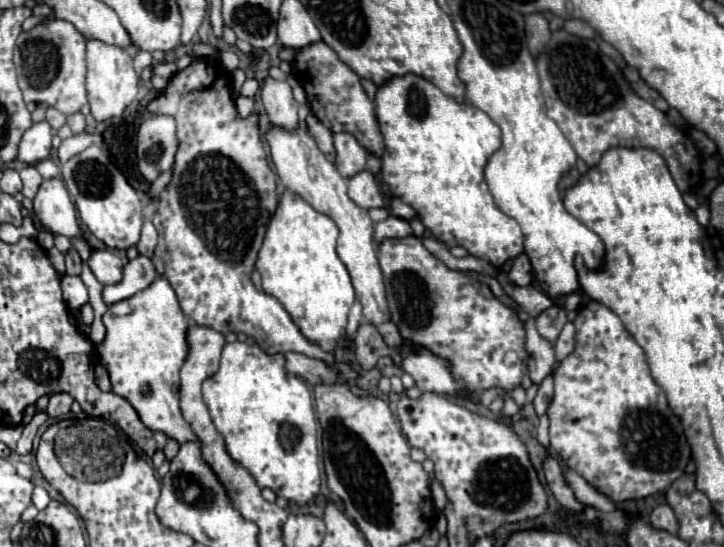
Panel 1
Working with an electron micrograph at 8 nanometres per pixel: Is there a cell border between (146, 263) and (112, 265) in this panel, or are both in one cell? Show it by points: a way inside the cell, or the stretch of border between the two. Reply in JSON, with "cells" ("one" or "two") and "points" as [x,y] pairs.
{"cells":"two","points":[[103,285],[112,285],[121,282],[121,279],[123,278],[123,269],[125,266],[125,262]]}

